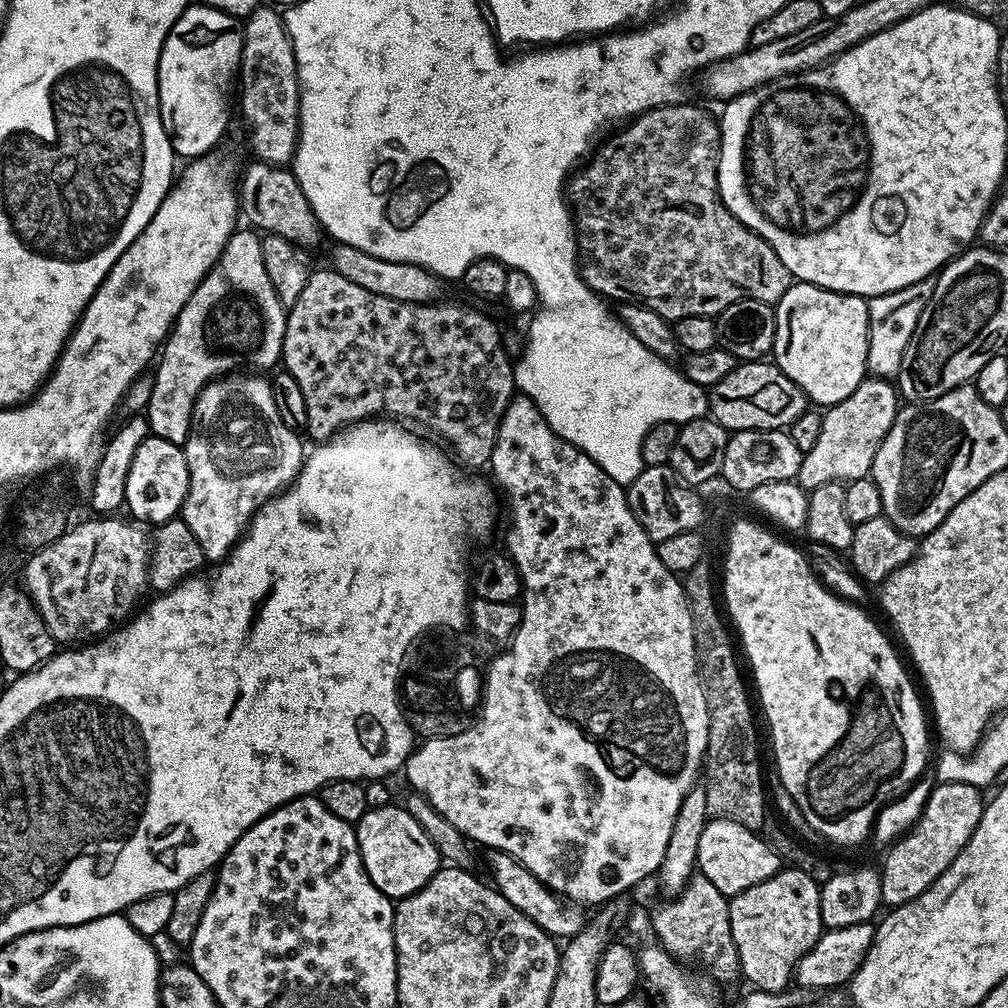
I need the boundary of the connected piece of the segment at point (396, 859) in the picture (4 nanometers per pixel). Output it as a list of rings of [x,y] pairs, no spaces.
[[[391,802],[384,808],[369,808],[366,815],[354,825],[364,872],[370,882],[374,882],[374,886],[378,886],[378,890],[382,890],[382,894],[389,898],[413,896],[418,890],[422,890],[422,886],[426,886],[426,882],[430,882],[430,878],[442,867],[439,851],[427,837],[426,831],[404,806],[396,806]]]

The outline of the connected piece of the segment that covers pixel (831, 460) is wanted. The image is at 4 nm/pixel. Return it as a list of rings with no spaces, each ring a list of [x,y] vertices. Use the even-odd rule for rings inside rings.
[[[866,378],[842,402],[831,405],[823,413],[822,434],[814,442],[814,450],[804,453],[796,480],[805,490],[826,486],[830,482],[847,482],[869,475],[874,454],[882,446],[882,438],[890,430],[898,411],[898,388],[888,378]]]

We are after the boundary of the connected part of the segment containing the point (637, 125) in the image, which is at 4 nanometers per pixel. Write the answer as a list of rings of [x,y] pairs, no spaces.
[[[691,102],[668,104],[664,108],[651,108],[641,116],[627,121],[620,131],[615,133],[617,136],[613,140],[605,139],[566,185],[566,199],[576,229],[580,277],[588,283],[589,288],[597,296],[607,298],[609,301],[616,300],[615,302],[620,304],[643,304],[644,307],[654,310],[654,314],[670,322],[691,316],[715,318],[722,310],[726,310],[726,306],[739,300],[757,300],[773,306],[777,304],[782,294],[786,294],[786,290],[794,282],[794,277],[790,274],[790,270],[786,270],[786,266],[782,266],[782,258],[774,254],[772,247],[761,236],[742,226],[742,222],[738,222],[738,218],[734,218],[734,214],[730,214],[730,210],[726,210],[726,206],[720,200],[720,193],[716,191],[716,163],[720,157],[720,125],[717,117],[695,108]]]

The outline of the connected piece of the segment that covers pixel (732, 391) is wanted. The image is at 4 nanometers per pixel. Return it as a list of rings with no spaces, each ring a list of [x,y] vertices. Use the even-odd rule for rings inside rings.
[[[772,362],[737,363],[736,368],[708,392],[711,419],[717,420],[729,433],[771,428],[788,430],[809,408],[810,401],[804,391]]]

